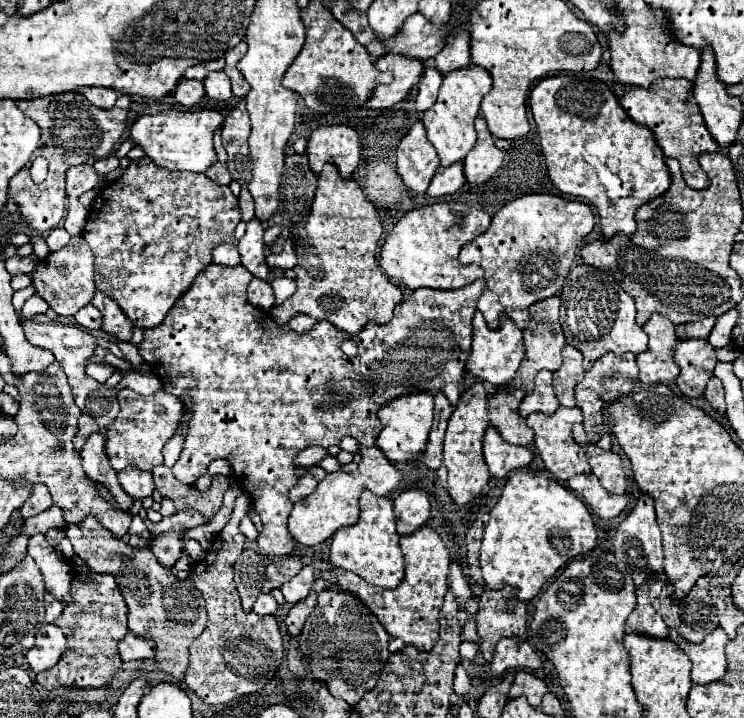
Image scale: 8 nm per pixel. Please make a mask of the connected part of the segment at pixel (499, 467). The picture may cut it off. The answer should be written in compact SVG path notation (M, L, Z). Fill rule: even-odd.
M488 427L484 435L484 461L488 465L490 475L496 479L502 479L510 471L528 467L532 461L532 455L530 455L530 449L526 447L516 447L516 445L502 441L496 429Z

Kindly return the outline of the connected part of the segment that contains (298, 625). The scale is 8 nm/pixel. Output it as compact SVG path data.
M316 579L314 589L310 591L310 597L306 597L306 601L300 601L298 605L290 607L290 613L286 615L286 631L290 637L298 637L302 631L302 625L306 621L306 617L314 611L316 603L318 603L318 593L322 593L322 589L326 589L326 581Z

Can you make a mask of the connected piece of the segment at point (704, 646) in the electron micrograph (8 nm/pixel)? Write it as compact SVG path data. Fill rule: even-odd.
M714 629L710 635L706 635L706 639L698 645L682 639L680 635L676 635L674 631L670 631L668 635L670 641L674 641L692 661L692 683L698 685L708 685L712 681L718 681L724 677L726 673L726 655L724 655L724 647L728 643L726 633L722 633L722 629Z

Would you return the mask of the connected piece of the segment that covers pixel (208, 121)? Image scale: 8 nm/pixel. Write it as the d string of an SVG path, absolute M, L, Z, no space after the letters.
M162 111L158 115L144 115L140 117L132 129L130 137L136 145L140 145L148 157L158 161L164 169L170 171L192 171L192 173L206 173L210 165L218 161L212 137L214 131L224 123L222 113L218 111Z

